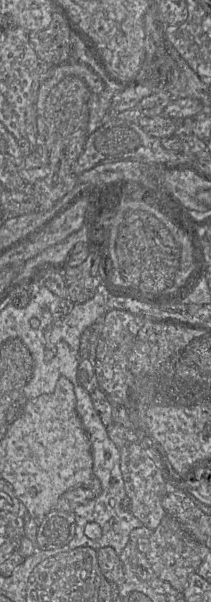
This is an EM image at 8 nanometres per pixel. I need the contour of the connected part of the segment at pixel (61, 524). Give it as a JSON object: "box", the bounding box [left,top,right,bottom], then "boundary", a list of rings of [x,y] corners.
{"box":[36,509,76,550],"boundary":[[[53,509],[40,521],[36,534],[38,550],[51,550],[68,544],[75,535],[76,521],[74,511]]]}

